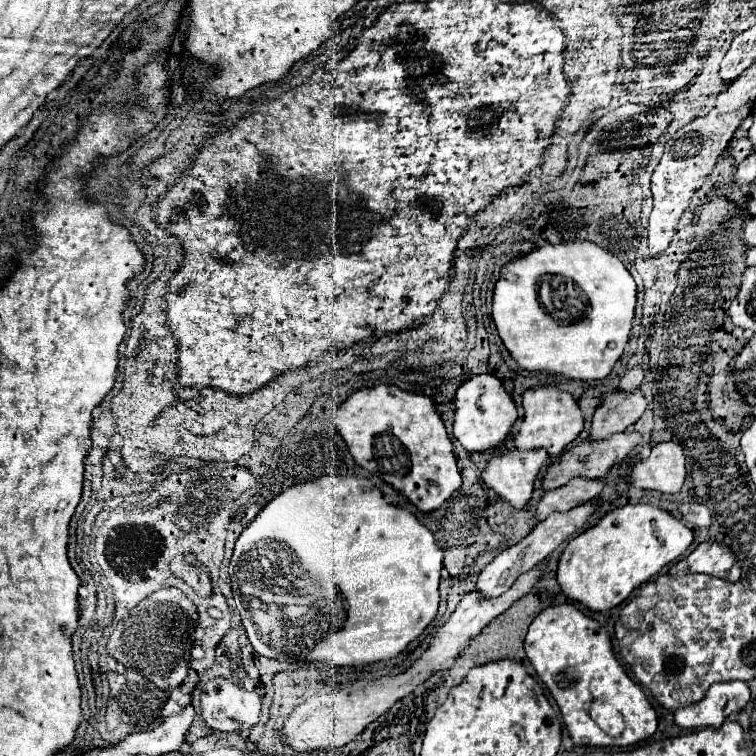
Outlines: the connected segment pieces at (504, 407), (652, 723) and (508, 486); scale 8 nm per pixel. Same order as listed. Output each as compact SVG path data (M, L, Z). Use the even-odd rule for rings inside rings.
M480 374L468 378L456 392L456 418L454 436L460 440L466 452L486 452L496 450L506 442L512 426L516 422L514 400L506 394L502 382L492 374Z
M558 604L542 610L528 628L524 652L540 682L556 700L574 744L628 748L656 732L658 716L642 688L630 680L616 660L608 630L576 606Z
M544 448L532 452L514 450L508 454L498 454L488 462L486 470L482 472L482 480L502 500L522 510L528 506L534 492L534 480L548 458L550 456L544 452Z

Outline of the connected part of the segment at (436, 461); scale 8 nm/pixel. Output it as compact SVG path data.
M384 384L358 390L336 410L334 426L360 468L378 474L424 514L438 510L462 486L444 422L424 394L410 394Z

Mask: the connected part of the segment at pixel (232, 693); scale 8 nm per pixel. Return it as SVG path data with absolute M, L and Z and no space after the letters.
M214 678L204 684L200 706L204 720L212 730L240 732L256 726L260 720L258 694L224 678Z

